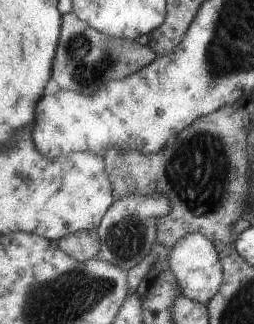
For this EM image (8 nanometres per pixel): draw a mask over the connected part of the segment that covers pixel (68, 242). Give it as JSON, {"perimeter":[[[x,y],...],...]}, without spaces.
{"perimeter":[[[97,229],[79,230],[72,234],[67,234],[59,240],[59,246],[81,263],[97,258],[101,251],[101,240]]]}

